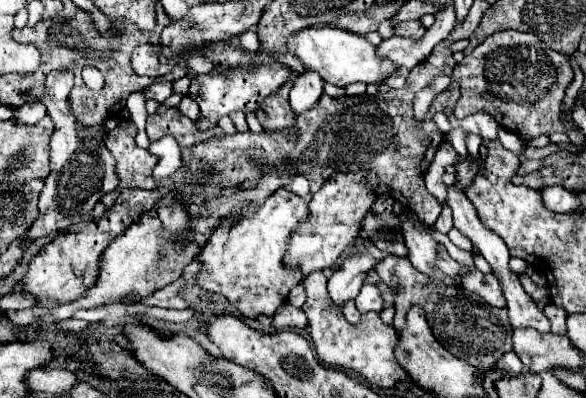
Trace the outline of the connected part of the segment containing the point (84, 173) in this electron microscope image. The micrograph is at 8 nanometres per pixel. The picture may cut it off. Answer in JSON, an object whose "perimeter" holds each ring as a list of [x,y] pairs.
{"perimeter":[[[52,72],[46,78],[46,96],[44,106],[48,108],[50,118],[56,124],[52,142],[50,142],[50,174],[44,180],[44,190],[40,192],[38,202],[38,220],[32,224],[32,228],[26,232],[24,244],[30,244],[42,236],[48,236],[52,232],[62,232],[70,226],[80,224],[84,218],[90,216],[96,202],[102,198],[102,194],[116,190],[118,178],[114,172],[114,158],[106,150],[102,134],[98,134],[94,128],[82,126],[74,120],[70,114],[70,102],[68,92],[72,90],[74,74],[72,72]]]}

